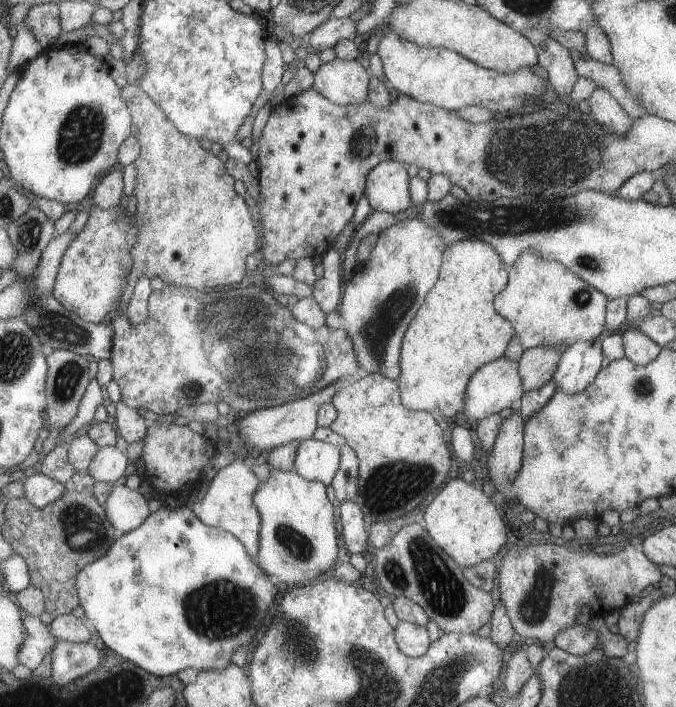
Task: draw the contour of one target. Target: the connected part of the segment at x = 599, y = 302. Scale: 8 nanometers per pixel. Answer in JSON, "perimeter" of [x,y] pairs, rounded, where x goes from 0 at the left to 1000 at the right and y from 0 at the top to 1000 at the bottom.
{"perimeter":[[[777,355],[754,375],[753,393],[749,406],[731,423],[731,436],[747,453],[760,461],[760,475],[768,475],[768,484],[775,494],[791,489],[828,489],[842,484],[871,482],[883,478],[892,464],[892,444],[895,444],[895,417],[876,407],[867,397],[859,396],[843,380],[824,369],[811,369],[794,356]]]}

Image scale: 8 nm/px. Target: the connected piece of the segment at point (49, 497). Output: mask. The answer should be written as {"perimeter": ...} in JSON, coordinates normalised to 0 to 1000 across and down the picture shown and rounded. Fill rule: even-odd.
{"perimeter":[[[53,665],[38,669],[34,690],[36,703],[55,719],[78,711],[98,694],[95,685]]]}

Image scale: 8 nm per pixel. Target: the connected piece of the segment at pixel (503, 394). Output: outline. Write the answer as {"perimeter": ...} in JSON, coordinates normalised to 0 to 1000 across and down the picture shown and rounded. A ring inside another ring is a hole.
{"perimeter":[[[738,504],[738,506],[709,519],[695,532],[689,546],[689,571],[683,580],[694,597],[714,594],[714,591],[737,584],[744,577],[753,577],[759,566],[769,564],[775,552],[771,546],[771,535],[768,535],[765,519],[765,511],[750,509],[747,504]]]}

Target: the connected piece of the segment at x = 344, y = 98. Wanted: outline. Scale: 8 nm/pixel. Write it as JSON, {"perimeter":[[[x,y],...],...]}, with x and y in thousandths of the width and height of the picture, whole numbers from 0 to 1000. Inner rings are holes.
{"perimeter":[[[494,81],[462,105],[460,123],[497,149],[534,147],[543,143],[543,119],[549,105],[525,85]]]}

